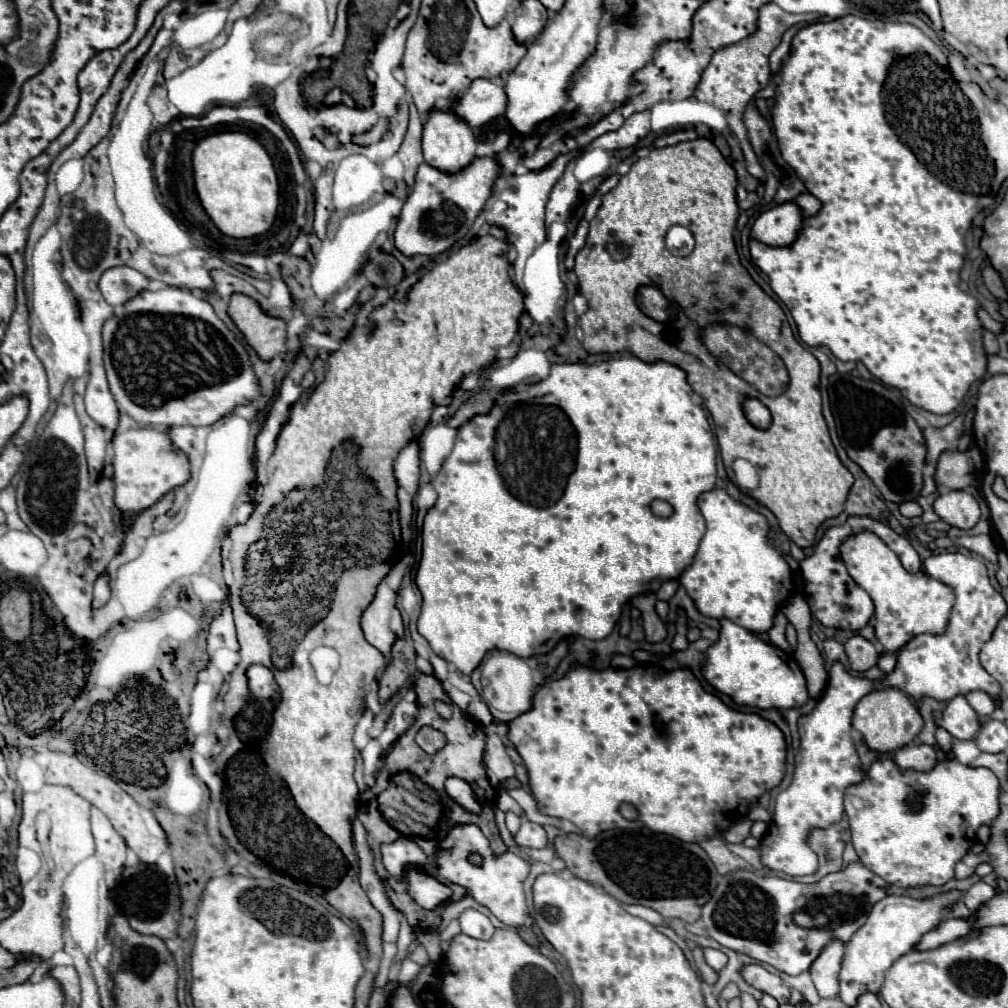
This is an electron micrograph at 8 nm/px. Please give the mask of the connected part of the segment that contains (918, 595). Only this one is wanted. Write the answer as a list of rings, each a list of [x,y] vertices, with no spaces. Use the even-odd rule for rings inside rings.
[[[869,530],[847,536],[839,550],[849,576],[875,602],[875,634],[885,654],[899,652],[917,634],[935,632],[933,628],[945,630],[949,610],[953,608],[953,592],[945,584],[929,578],[923,572],[919,572],[919,576],[909,574],[901,566],[897,554]]]

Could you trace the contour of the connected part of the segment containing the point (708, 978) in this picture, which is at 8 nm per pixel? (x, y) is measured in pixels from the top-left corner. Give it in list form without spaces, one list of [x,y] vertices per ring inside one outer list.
[[[693,948],[693,958],[695,958],[695,964],[697,964],[699,972],[701,972],[701,978],[703,978],[707,984],[715,984],[717,978],[719,978],[719,974],[705,962],[701,948]]]

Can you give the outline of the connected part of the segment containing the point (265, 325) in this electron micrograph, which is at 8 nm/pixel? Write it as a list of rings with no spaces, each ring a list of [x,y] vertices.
[[[233,294],[227,314],[263,362],[285,352],[285,320],[267,316],[249,296]]]

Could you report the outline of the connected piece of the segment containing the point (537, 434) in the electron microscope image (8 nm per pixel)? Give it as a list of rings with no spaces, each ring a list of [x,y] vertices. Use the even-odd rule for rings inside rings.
[[[623,354],[619,358],[613,358],[613,360],[605,360],[605,362],[597,362],[597,364],[585,364],[585,384],[579,386],[577,392],[573,392],[573,386],[571,386],[571,396],[567,394],[545,394],[545,396],[537,396],[533,398],[531,402],[527,404],[511,404],[507,408],[495,404],[487,414],[477,414],[473,416],[469,422],[465,422],[459,430],[457,430],[457,438],[455,438],[455,446],[449,454],[449,458],[445,460],[441,472],[435,476],[435,480],[431,482],[433,488],[437,490],[439,498],[435,502],[435,506],[427,512],[425,516],[425,522],[423,522],[423,558],[421,558],[421,564],[419,564],[419,570],[417,570],[417,586],[423,594],[423,606],[421,606],[421,616],[419,616],[419,622],[417,622],[417,628],[419,628],[419,634],[431,644],[433,652],[437,656],[441,656],[443,660],[447,660],[449,664],[453,664],[459,672],[463,674],[471,674],[483,660],[483,656],[489,652],[489,650],[507,650],[519,658],[531,658],[531,656],[537,656],[537,654],[547,654],[551,652],[551,648],[555,648],[555,644],[559,644],[563,638],[569,638],[569,636],[583,636],[583,638],[589,638],[589,640],[603,640],[611,634],[613,626],[617,624],[619,620],[619,614],[621,614],[621,606],[631,600],[633,596],[637,594],[655,594],[663,582],[667,580],[677,580],[681,576],[681,572],[693,562],[695,558],[695,552],[697,552],[697,546],[701,542],[701,534],[705,534],[705,518],[697,506],[697,498],[699,494],[703,492],[709,492],[715,488],[715,480],[717,480],[717,470],[715,470],[715,442],[713,442],[713,430],[709,426],[709,420],[703,412],[701,406],[693,404],[691,400],[691,394],[693,394],[693,388],[691,384],[687,382],[687,374],[685,370],[681,370],[679,366],[675,364],[669,364],[669,362],[653,362],[653,364],[647,364],[643,362],[641,358],[633,356],[633,354]],[[653,500],[665,500],[673,506],[673,514],[671,518],[657,518],[653,512],[651,512],[651,502]]]

